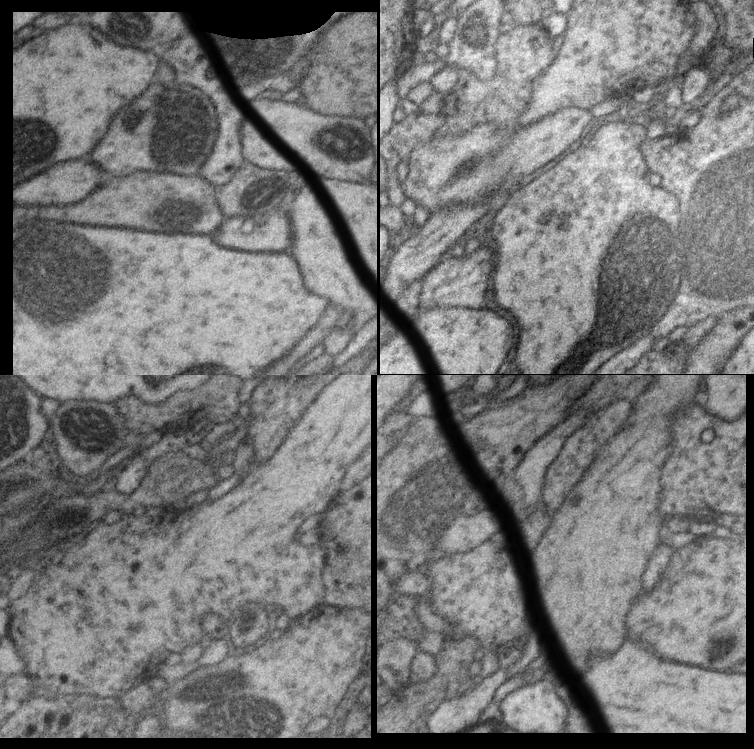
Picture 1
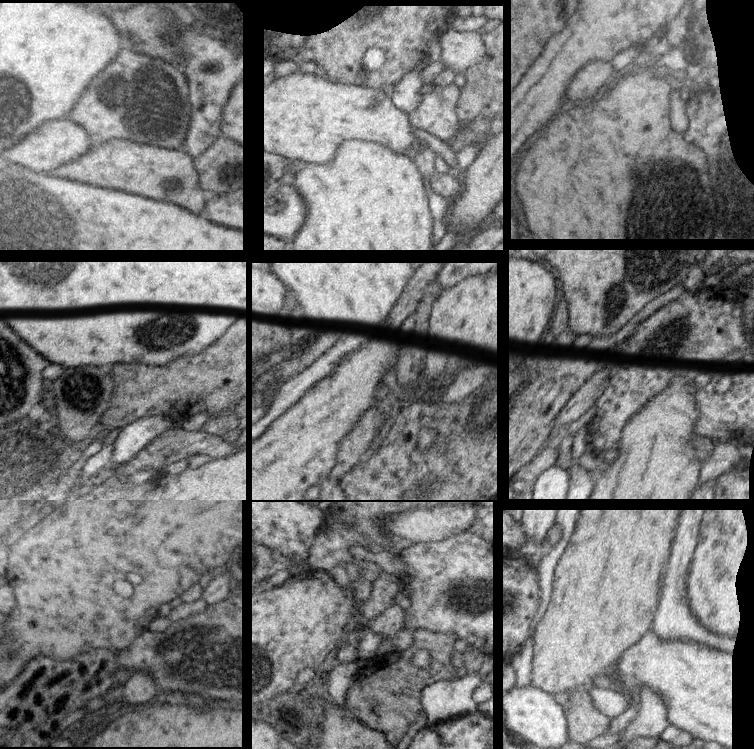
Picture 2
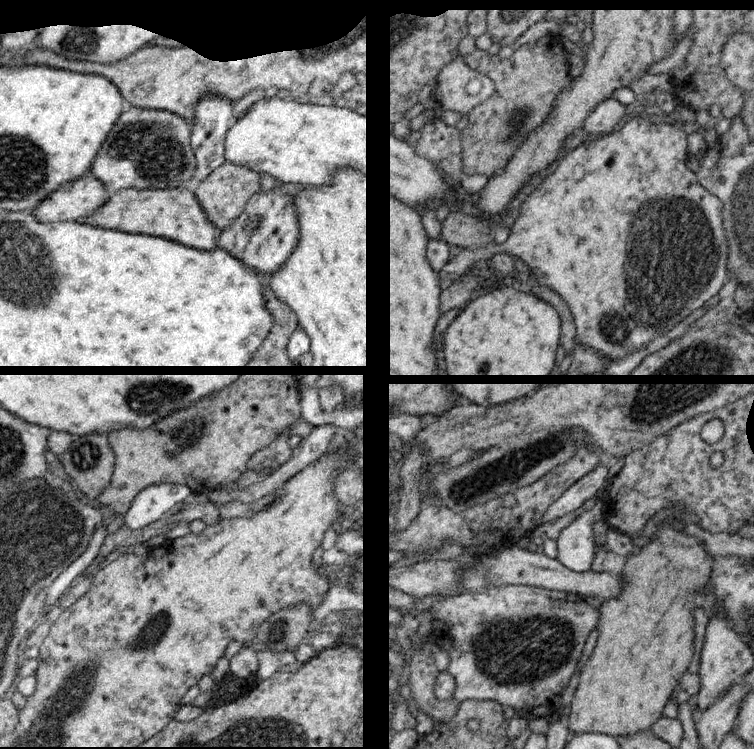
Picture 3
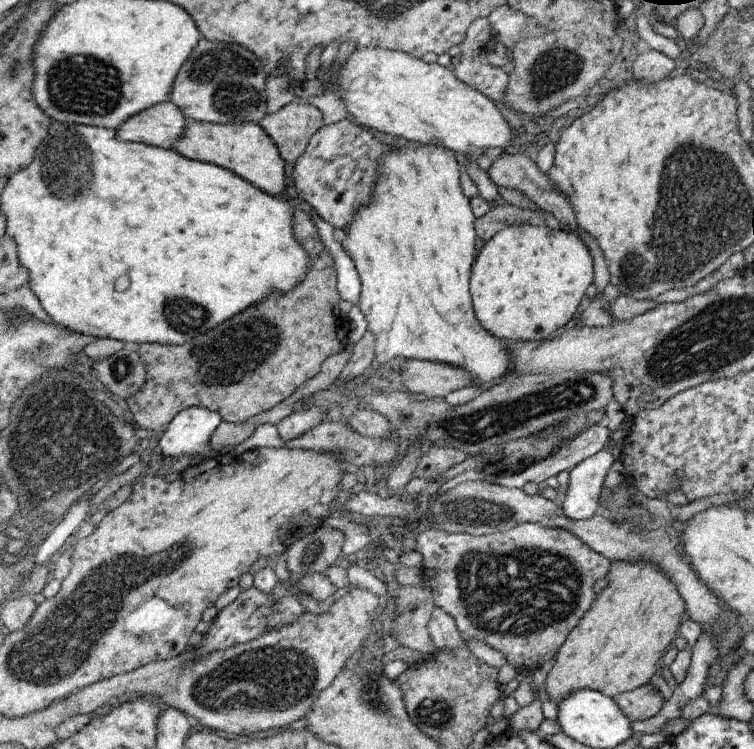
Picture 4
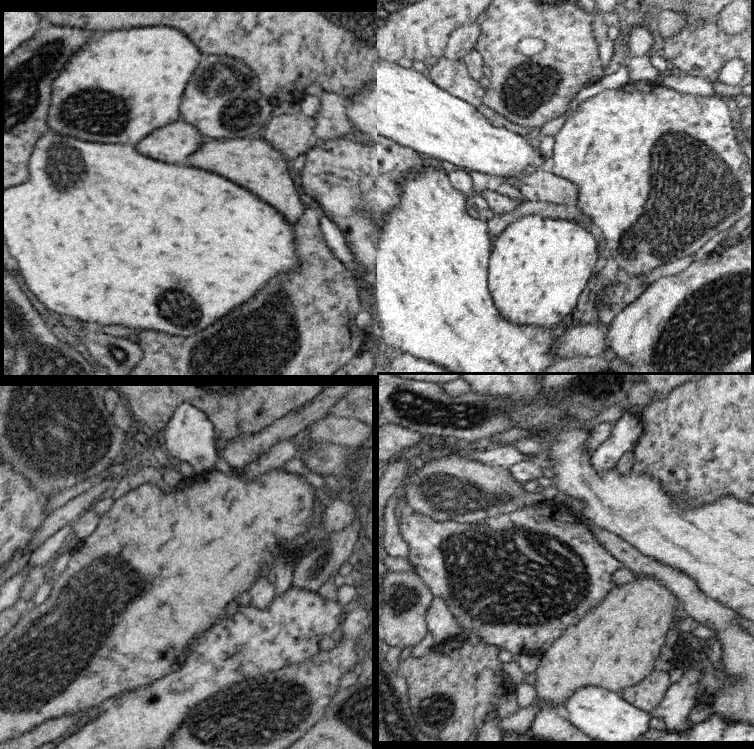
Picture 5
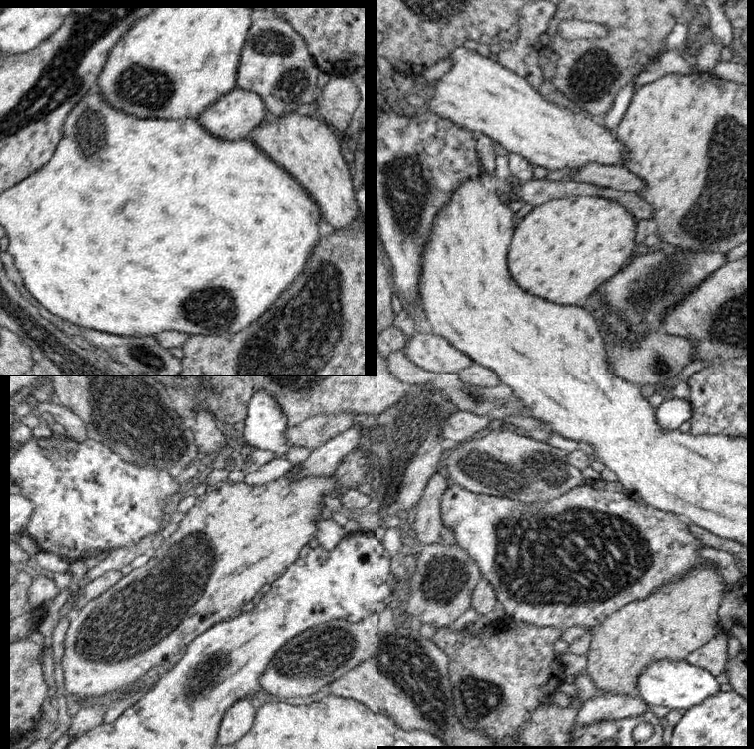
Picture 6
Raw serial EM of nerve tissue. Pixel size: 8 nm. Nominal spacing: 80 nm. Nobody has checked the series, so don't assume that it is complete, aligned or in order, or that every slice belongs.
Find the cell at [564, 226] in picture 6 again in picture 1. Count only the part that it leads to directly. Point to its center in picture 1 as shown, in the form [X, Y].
[446, 358]

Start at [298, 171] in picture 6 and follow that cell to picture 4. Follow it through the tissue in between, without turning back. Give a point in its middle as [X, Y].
[248, 150]

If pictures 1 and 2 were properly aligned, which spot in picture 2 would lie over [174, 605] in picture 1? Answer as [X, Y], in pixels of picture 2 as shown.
[169, 555]

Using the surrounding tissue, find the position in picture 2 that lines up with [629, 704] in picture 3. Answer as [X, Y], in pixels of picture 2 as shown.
[582, 671]

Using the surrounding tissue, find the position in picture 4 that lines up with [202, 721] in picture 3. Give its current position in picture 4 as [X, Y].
[218, 646]

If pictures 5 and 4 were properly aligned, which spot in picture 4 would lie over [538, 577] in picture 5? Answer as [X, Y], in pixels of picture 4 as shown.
[541, 589]

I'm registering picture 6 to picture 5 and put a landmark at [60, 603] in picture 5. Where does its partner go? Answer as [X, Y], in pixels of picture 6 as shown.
[156, 568]

